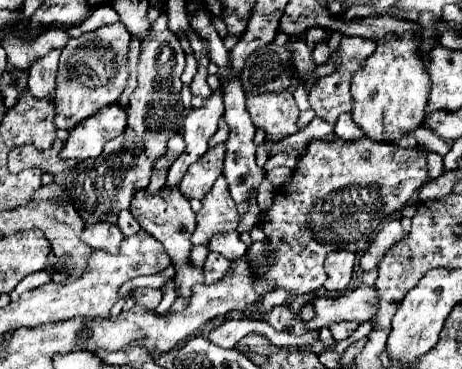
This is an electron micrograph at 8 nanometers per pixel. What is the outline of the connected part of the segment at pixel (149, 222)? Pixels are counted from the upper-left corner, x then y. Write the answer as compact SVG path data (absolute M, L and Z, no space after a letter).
M179 185L163 187L157 195L149 195L147 191L137 191L133 195L129 211L139 221L143 231L147 231L157 241L163 243L165 251L171 257L171 263L177 269L175 281L179 283L179 295L185 297L185 295L189 295L189 291L191 291L191 287L195 283L203 283L203 271L195 269L191 265L191 259L189 259L189 253L191 253L191 233L193 233L193 227L195 227L195 213L193 213L193 209L189 205L189 199L185 199L183 193L177 187Z

